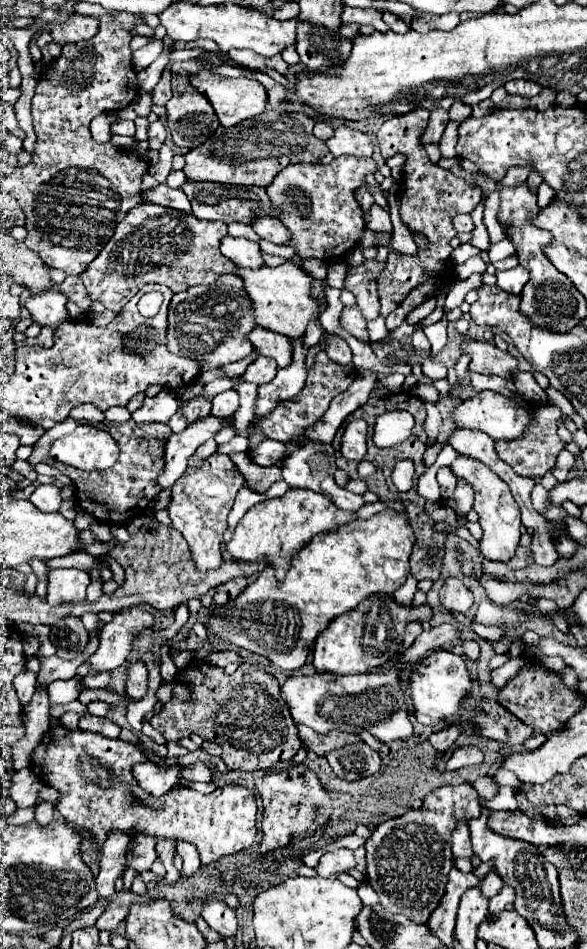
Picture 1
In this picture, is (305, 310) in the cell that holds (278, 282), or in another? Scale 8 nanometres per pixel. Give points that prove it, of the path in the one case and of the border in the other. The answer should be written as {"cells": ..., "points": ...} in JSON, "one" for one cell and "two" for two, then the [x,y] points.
{"cells":"one","points":[[294,303]]}

